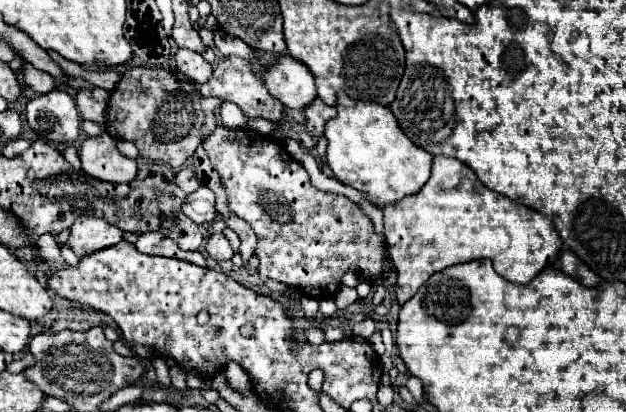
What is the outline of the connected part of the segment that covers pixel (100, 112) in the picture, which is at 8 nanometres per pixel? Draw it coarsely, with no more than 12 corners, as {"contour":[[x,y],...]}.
{"contour":[[88,88],[76,94],[84,120],[106,124],[106,104],[92,98]]}

